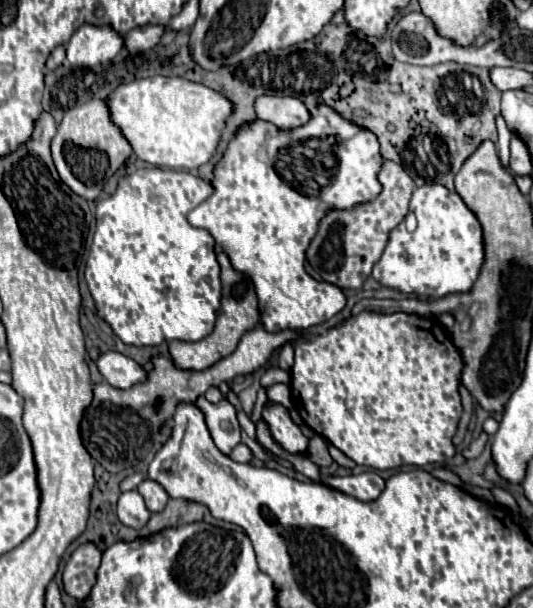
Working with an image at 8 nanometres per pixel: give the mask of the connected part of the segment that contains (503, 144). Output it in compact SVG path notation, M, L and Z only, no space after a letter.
M497 116L495 122L497 122L497 134L499 134L499 138L497 138L499 158L501 158L503 166L507 166L507 162L509 162L509 140L511 140L511 130L509 130L509 126L505 124L505 120L503 120L501 116Z

